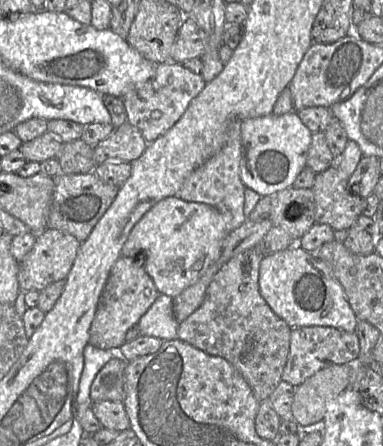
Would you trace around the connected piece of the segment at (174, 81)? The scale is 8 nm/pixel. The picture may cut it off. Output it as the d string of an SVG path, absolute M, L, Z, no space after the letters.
M158 63L155 75L149 81L122 97L127 121L140 130L148 143L153 142L180 119L190 102L204 89L205 85L206 81L201 74L185 68L182 63Z

